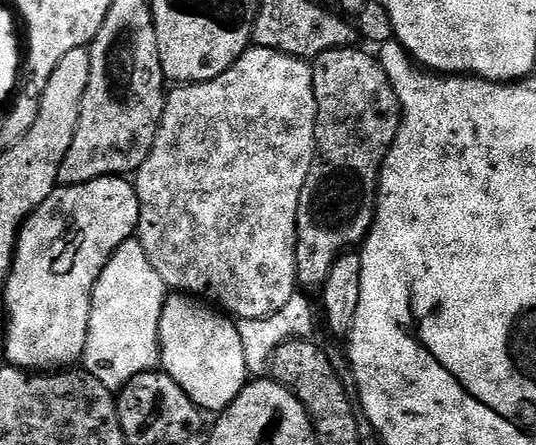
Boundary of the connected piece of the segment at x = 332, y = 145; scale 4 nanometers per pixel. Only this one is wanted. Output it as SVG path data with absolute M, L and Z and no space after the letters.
M361 48L332 50L312 59L311 65L317 105L317 157L303 184L297 213L297 280L306 291L324 286L338 256L360 247L369 235L377 211L381 166L401 127L401 102L376 57L368 58Z

